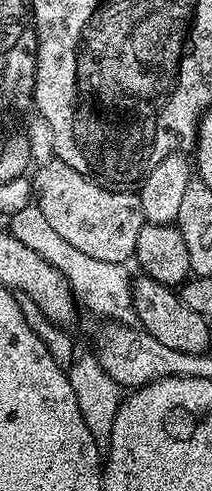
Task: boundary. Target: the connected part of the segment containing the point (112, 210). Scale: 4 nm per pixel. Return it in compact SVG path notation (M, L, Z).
M49 158L46 164L38 166L33 176L33 192L37 195L35 204L47 218L47 224L80 253L126 265L134 259L139 230L147 222L136 191L99 184L90 176L79 174L79 170L71 170L67 162Z

